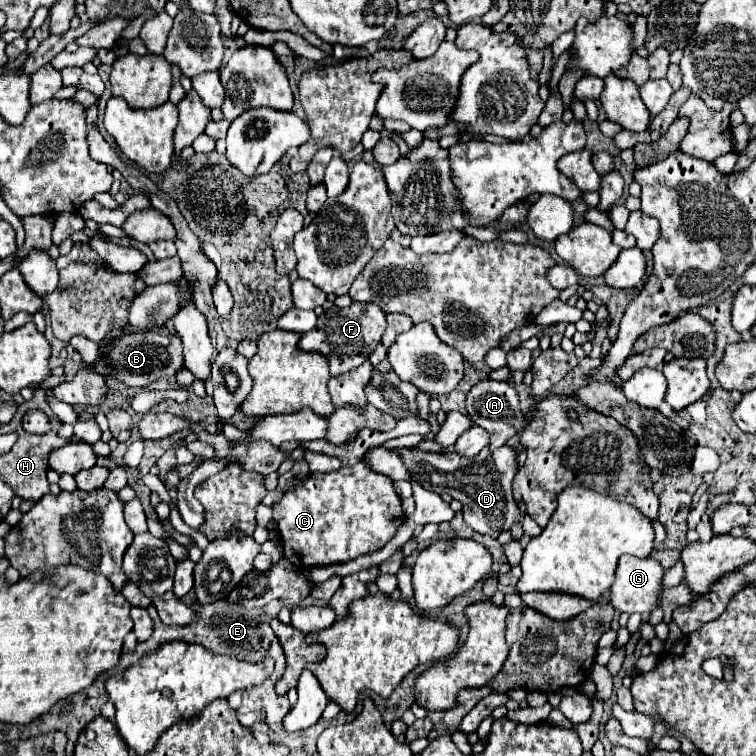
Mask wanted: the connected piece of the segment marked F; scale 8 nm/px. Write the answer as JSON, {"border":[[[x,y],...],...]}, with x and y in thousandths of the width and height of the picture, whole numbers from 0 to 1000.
{"border":[[[466,399],[466,405],[460,407],[439,405],[437,410],[423,415],[421,429],[397,447],[394,460],[402,466],[426,468],[437,481],[437,495],[452,497],[471,489],[476,481],[481,481],[489,474],[508,437],[511,437],[511,415],[497,402]]]}

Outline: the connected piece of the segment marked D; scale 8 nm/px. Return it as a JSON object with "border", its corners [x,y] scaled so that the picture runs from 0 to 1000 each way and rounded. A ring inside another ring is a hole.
{"border":[[[661,590],[661,595],[653,598],[640,593],[630,606],[614,606],[603,598],[577,601],[548,593],[519,593],[519,595],[529,601],[548,638],[553,638],[563,648],[571,648],[577,653],[595,653],[601,661],[606,661],[611,667],[614,690],[627,704],[659,712],[661,704],[675,701],[683,690],[690,690],[693,683],[677,653],[677,638],[685,624],[685,611],[683,598],[675,590]]]}

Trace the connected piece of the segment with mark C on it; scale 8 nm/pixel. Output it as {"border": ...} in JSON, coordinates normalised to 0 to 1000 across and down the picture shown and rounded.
{"border":[[[484,611],[434,627],[410,627],[360,669],[376,738],[394,754],[439,749],[505,728],[537,688],[519,635],[492,624]]]}

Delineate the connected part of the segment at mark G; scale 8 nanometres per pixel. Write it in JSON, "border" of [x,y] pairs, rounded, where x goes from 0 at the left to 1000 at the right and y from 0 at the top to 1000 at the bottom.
{"border":[[[823,735],[807,796],[817,810],[857,815],[876,794],[878,751],[865,738]]]}

